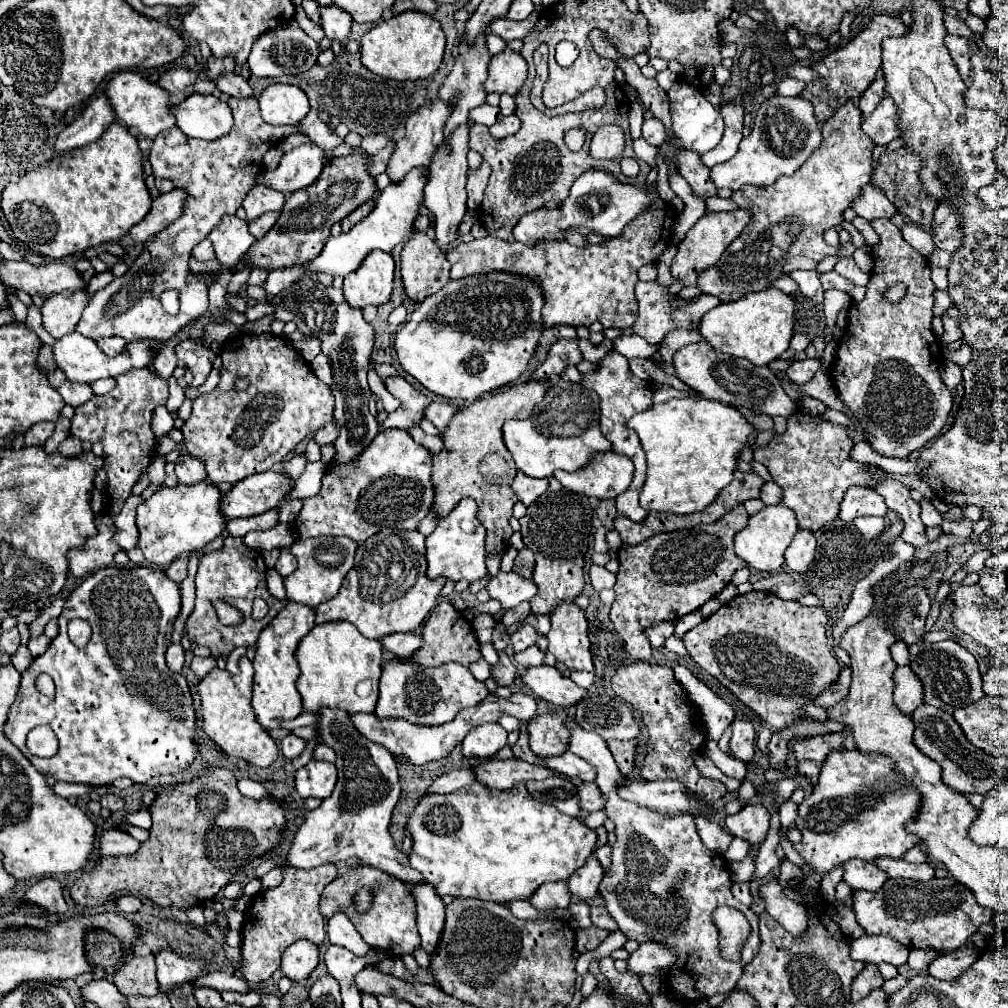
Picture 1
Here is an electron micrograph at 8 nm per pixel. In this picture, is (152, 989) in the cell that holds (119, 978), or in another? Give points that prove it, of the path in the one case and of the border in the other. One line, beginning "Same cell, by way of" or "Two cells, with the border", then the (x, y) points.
Same cell, by way of (122, 981)

